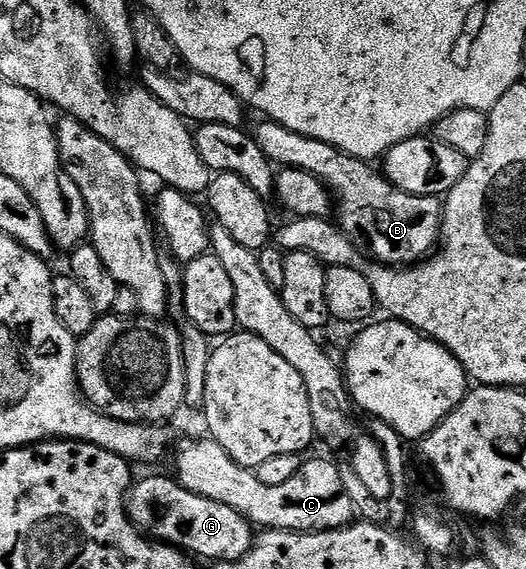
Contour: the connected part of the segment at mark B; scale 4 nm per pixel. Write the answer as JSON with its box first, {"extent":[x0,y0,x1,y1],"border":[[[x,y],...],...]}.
{"extent":[252,120,444,268],"border":[[[262,120],[252,137],[275,167],[303,170],[319,178],[336,199],[337,225],[345,234],[359,234],[370,245],[369,253],[377,261],[399,268],[412,266],[439,245],[444,206],[438,198],[404,192],[392,185],[385,173],[377,174],[369,161],[348,156],[332,144],[292,132],[278,122]]]}

